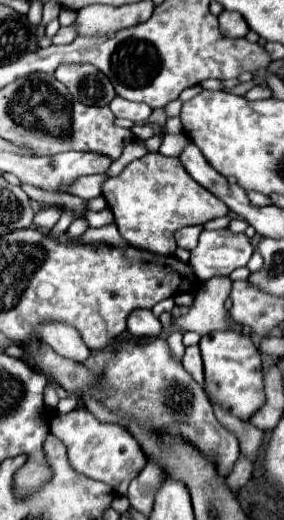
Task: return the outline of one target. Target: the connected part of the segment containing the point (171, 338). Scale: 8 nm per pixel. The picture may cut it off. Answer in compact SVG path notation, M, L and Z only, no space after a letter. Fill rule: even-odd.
M171 332L171 334L167 336L167 344L169 344L173 356L175 356L177 360L181 360L181 358L183 358L183 350L185 350L183 340L181 340L181 332Z

